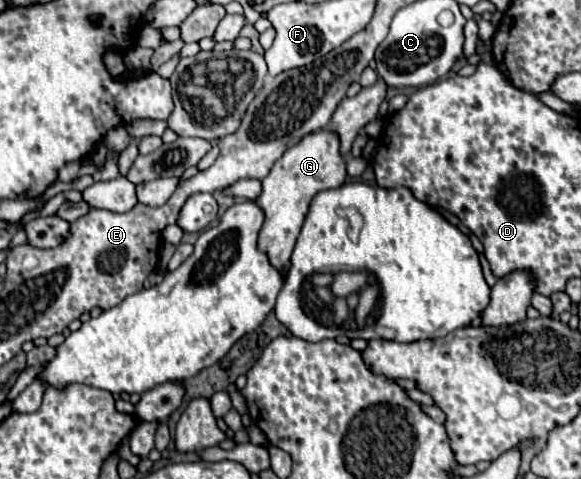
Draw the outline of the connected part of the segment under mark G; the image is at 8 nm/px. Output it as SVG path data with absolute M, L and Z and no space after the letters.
M323 129L317 133L309 133L297 145L289 147L283 157L273 165L271 173L261 181L263 189L255 203L265 215L263 227L259 231L259 249L269 257L269 263L287 277L291 265L291 251L309 211L313 197L319 191L335 189L345 183L345 161L339 153L339 139L333 131Z

